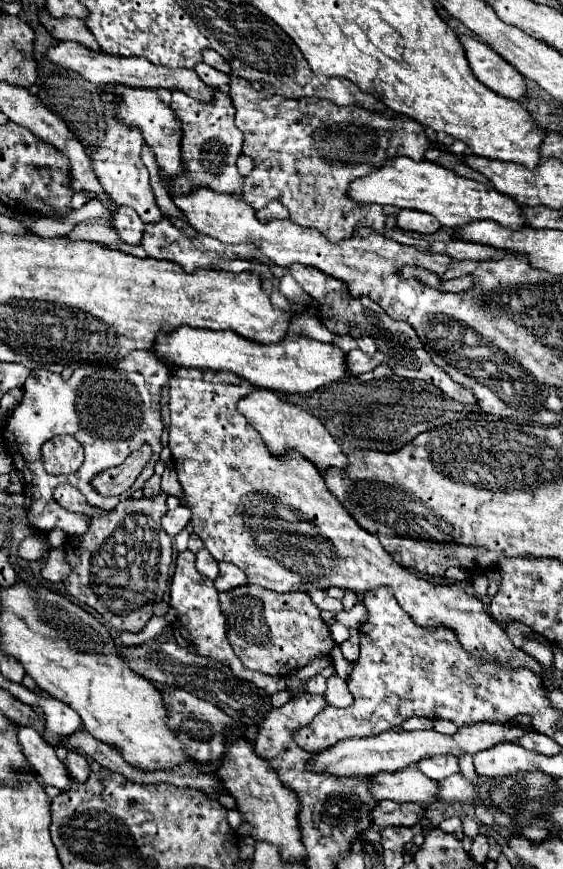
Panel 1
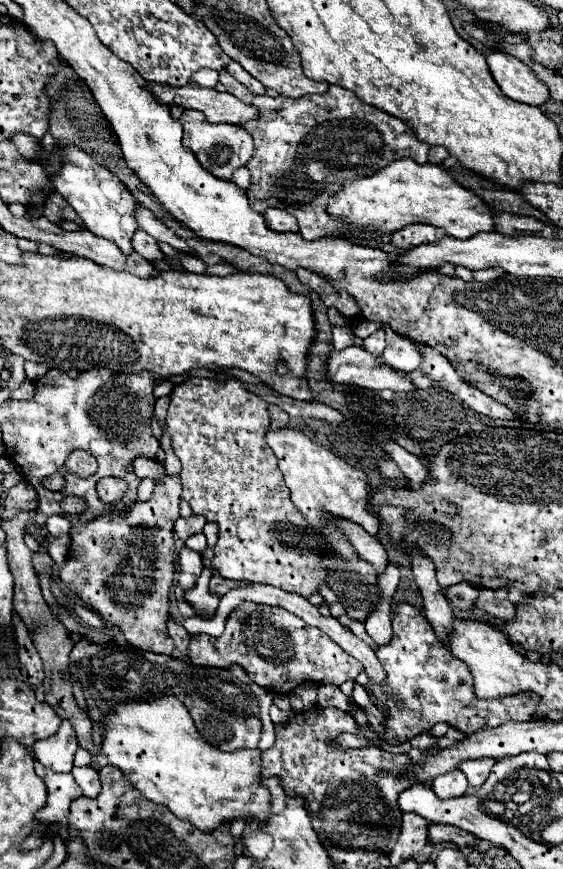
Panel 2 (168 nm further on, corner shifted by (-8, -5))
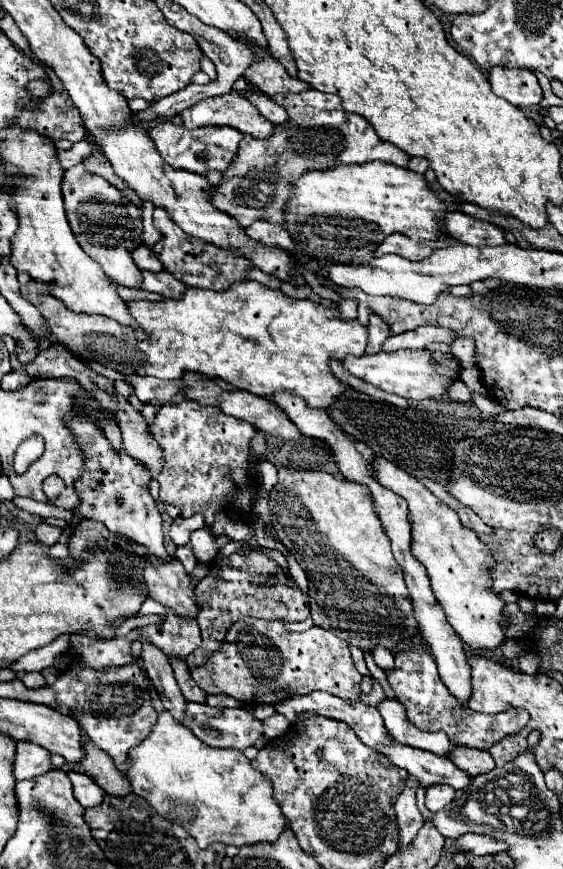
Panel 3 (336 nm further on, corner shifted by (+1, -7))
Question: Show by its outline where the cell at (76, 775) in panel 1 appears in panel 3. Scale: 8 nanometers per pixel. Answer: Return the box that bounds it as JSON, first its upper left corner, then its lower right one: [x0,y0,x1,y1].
[68,772,104,808]

